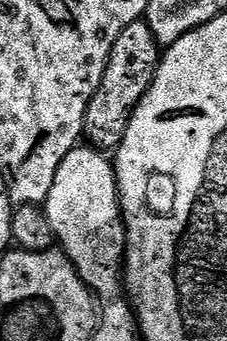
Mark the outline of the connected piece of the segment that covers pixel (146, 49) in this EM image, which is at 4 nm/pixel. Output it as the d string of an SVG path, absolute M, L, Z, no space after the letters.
M145 18L137 19L135 23L128 25L128 29L124 29L124 33L120 33L120 37L116 37L116 45L112 45L100 89L96 89L84 113L82 134L89 146L103 153L117 151L120 141L124 141L124 133L136 105L152 85L154 74L158 71L159 58L158 42Z

